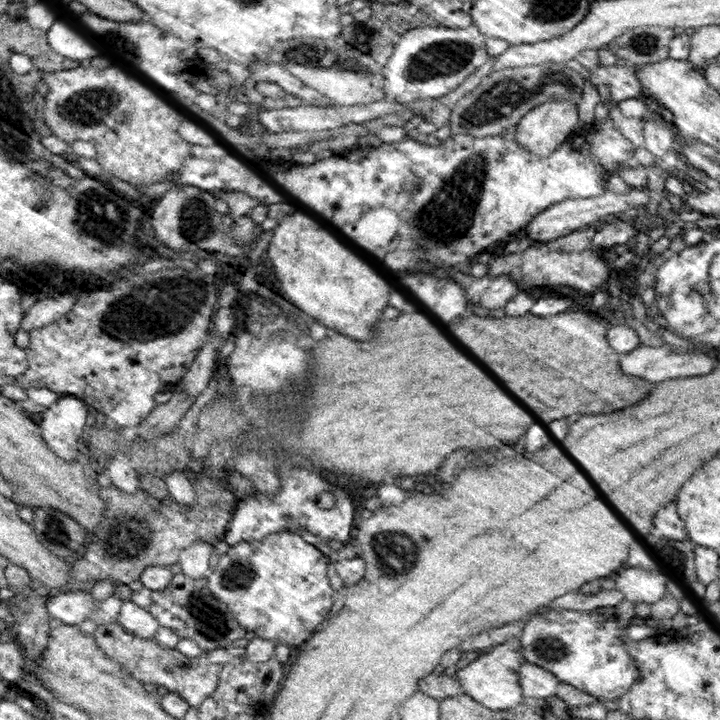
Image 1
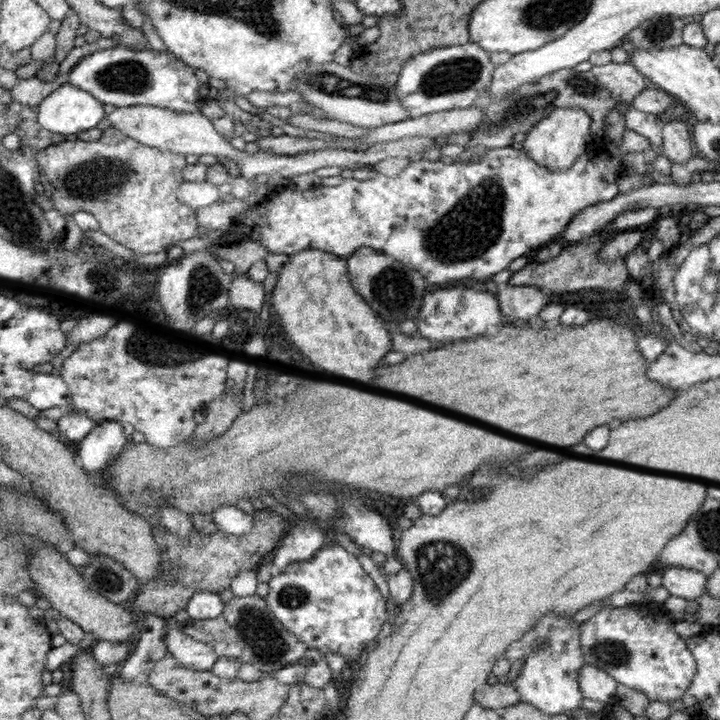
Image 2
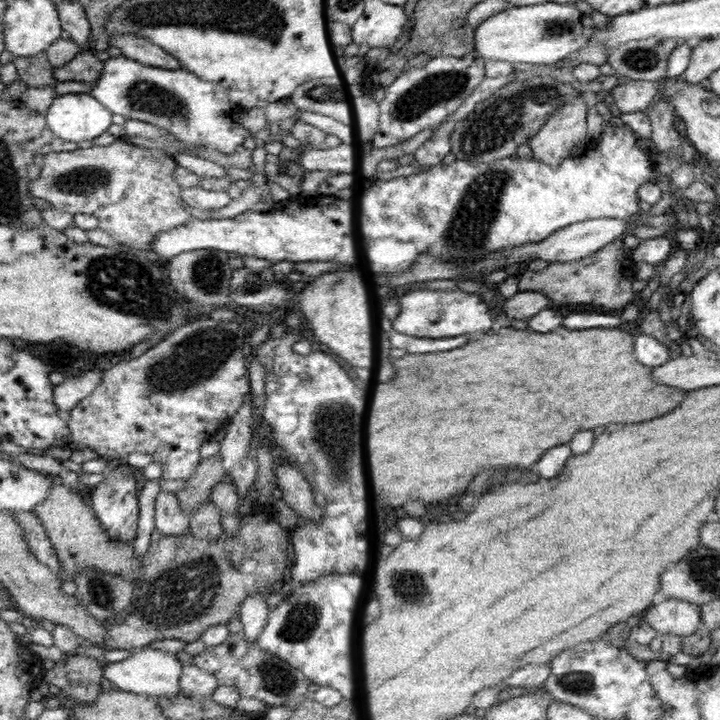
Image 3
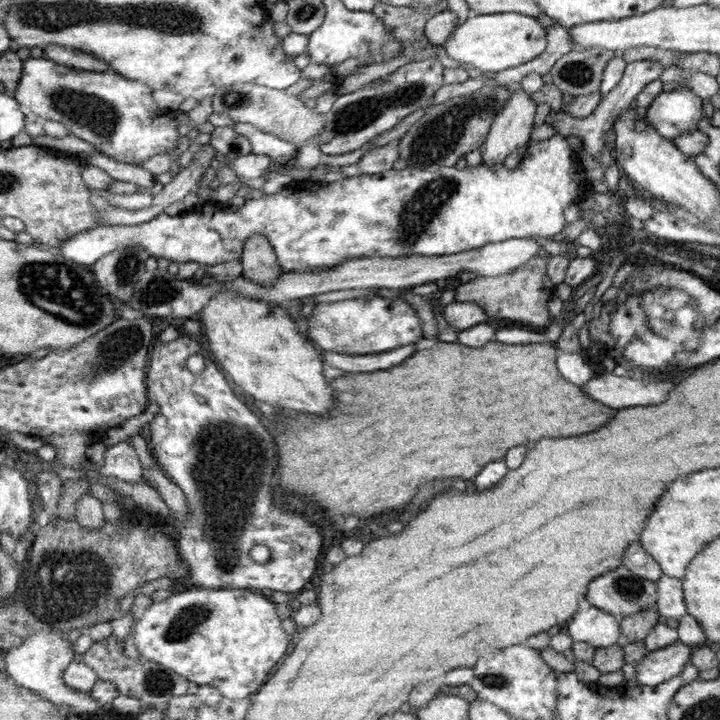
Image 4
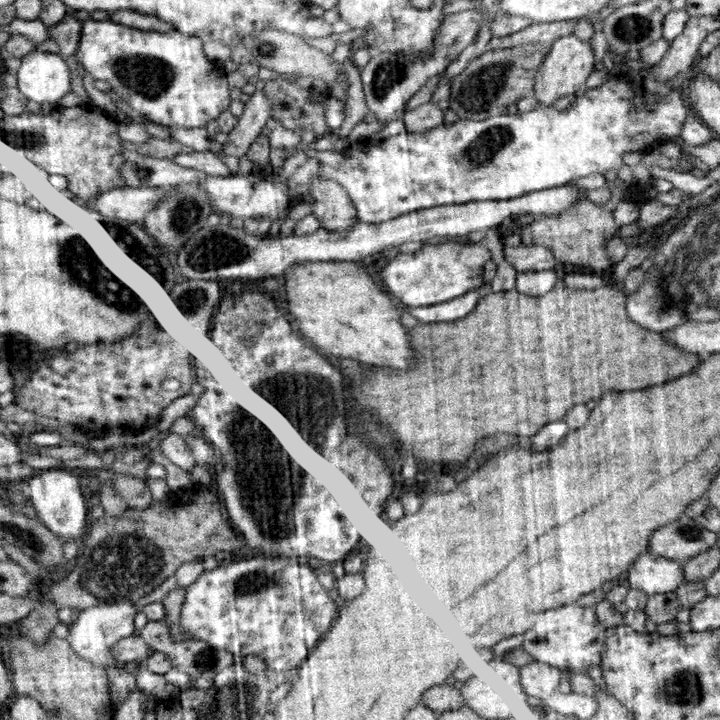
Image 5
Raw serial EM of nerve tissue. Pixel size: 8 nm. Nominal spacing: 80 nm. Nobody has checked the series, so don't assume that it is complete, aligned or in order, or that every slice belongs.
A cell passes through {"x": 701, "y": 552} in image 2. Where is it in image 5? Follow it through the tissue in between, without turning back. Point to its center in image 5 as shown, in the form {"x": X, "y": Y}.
{"x": 679, "y": 541}

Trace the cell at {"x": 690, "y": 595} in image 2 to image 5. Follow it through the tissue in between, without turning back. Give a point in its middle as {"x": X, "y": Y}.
{"x": 651, "y": 575}

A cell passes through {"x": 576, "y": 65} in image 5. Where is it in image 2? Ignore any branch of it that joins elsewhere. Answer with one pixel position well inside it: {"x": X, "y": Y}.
{"x": 557, "y": 143}

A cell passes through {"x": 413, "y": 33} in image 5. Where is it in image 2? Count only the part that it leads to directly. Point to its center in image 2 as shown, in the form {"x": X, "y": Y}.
{"x": 376, "y": 0}

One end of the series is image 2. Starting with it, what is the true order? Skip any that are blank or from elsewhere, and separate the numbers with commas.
2, 1, 3, 4, 5

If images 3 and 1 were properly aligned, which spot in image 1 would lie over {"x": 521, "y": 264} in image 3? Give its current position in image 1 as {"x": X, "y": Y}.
{"x": 499, "y": 243}

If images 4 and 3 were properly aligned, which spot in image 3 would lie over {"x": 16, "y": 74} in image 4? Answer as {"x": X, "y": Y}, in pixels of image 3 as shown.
{"x": 101, "y": 77}

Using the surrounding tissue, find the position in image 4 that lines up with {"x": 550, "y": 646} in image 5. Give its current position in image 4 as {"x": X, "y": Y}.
{"x": 496, "y": 685}

